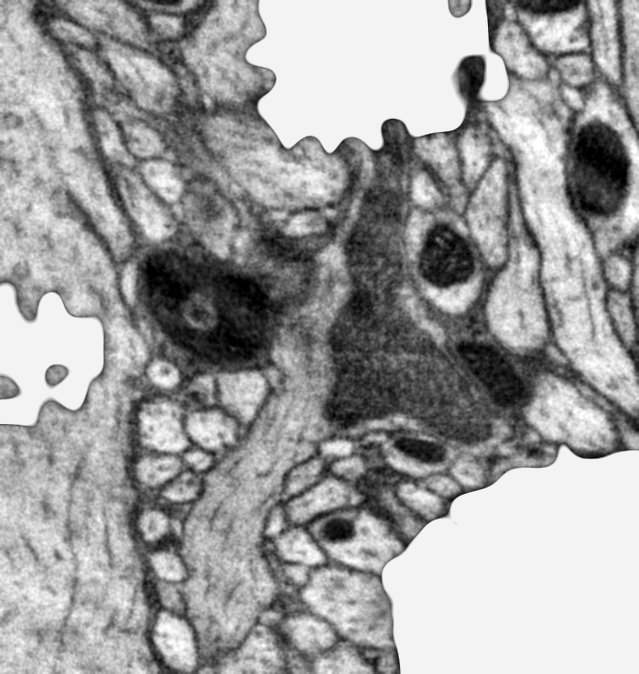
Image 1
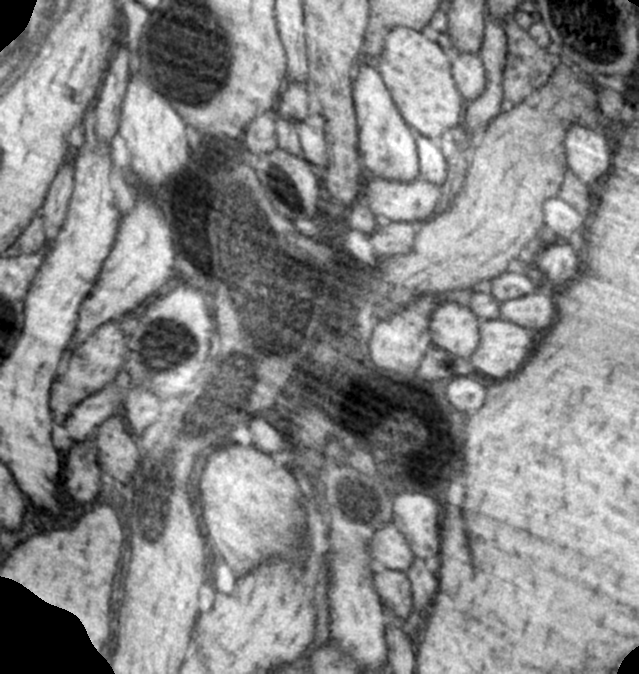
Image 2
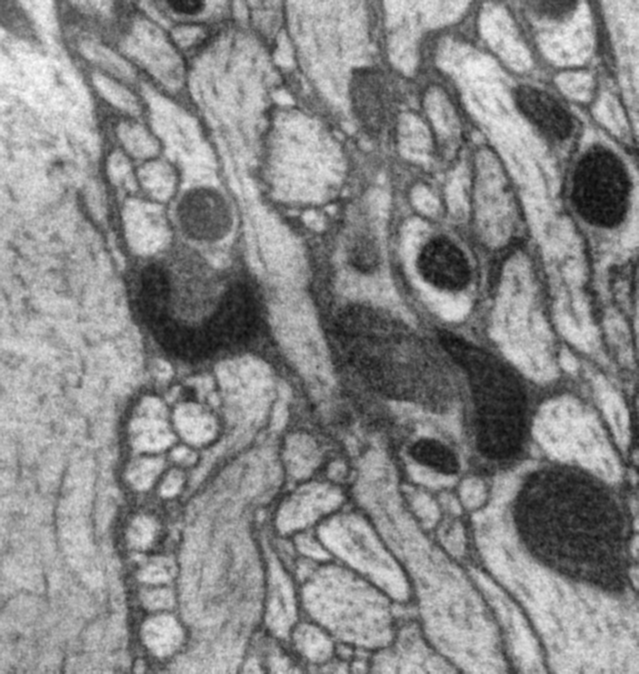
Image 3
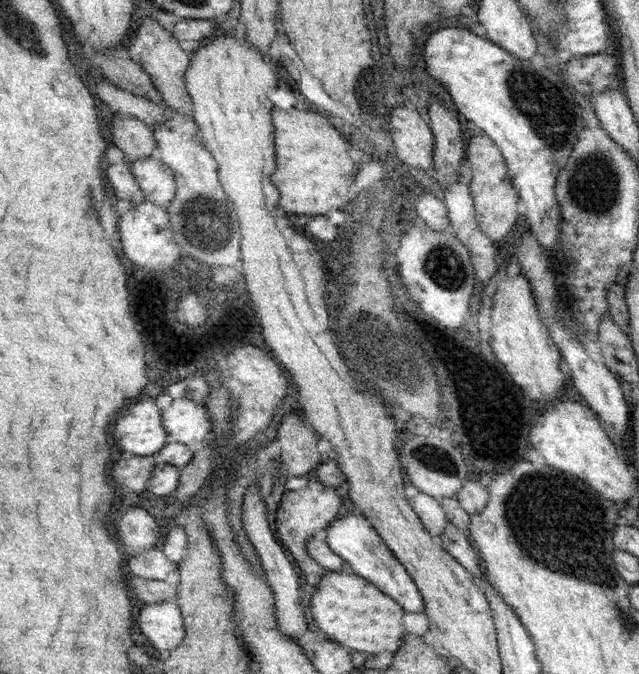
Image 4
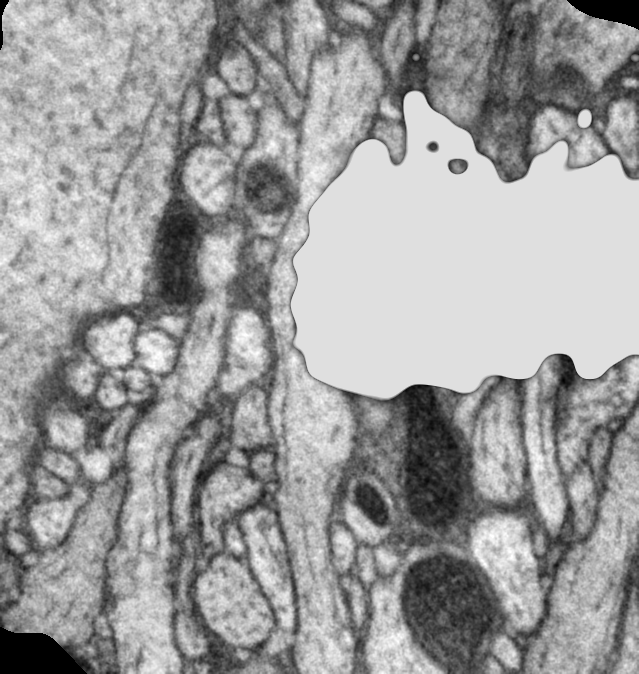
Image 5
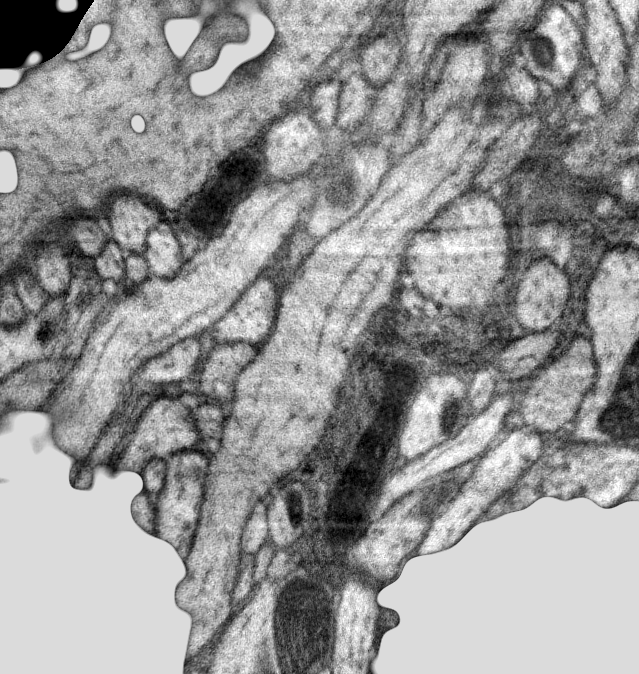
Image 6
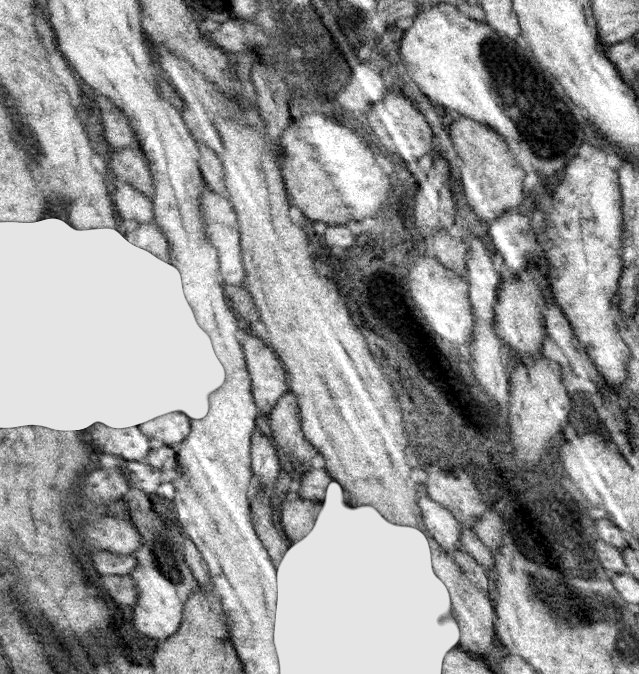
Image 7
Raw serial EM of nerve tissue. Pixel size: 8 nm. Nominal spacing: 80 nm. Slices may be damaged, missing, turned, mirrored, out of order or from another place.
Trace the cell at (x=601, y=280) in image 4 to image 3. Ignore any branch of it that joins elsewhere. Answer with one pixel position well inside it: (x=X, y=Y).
(x=608, y=193)

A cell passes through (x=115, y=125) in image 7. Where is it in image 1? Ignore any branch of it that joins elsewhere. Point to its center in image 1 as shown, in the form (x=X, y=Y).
(x=145, y=142)

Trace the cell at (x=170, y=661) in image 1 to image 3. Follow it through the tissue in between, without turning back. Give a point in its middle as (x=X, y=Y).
(x=161, y=631)

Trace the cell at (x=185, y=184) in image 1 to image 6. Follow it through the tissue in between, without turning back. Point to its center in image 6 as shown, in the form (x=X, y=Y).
(x=358, y=95)

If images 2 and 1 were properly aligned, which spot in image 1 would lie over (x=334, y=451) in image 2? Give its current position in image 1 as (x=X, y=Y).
(x=248, y=254)

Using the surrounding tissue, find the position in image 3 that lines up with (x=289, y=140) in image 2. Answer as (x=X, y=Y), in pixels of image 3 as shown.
(x=442, y=494)

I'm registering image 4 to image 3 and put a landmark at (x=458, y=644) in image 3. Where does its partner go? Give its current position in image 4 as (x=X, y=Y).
(x=462, y=644)

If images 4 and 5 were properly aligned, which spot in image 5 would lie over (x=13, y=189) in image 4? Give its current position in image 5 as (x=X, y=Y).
(x=109, y=70)

